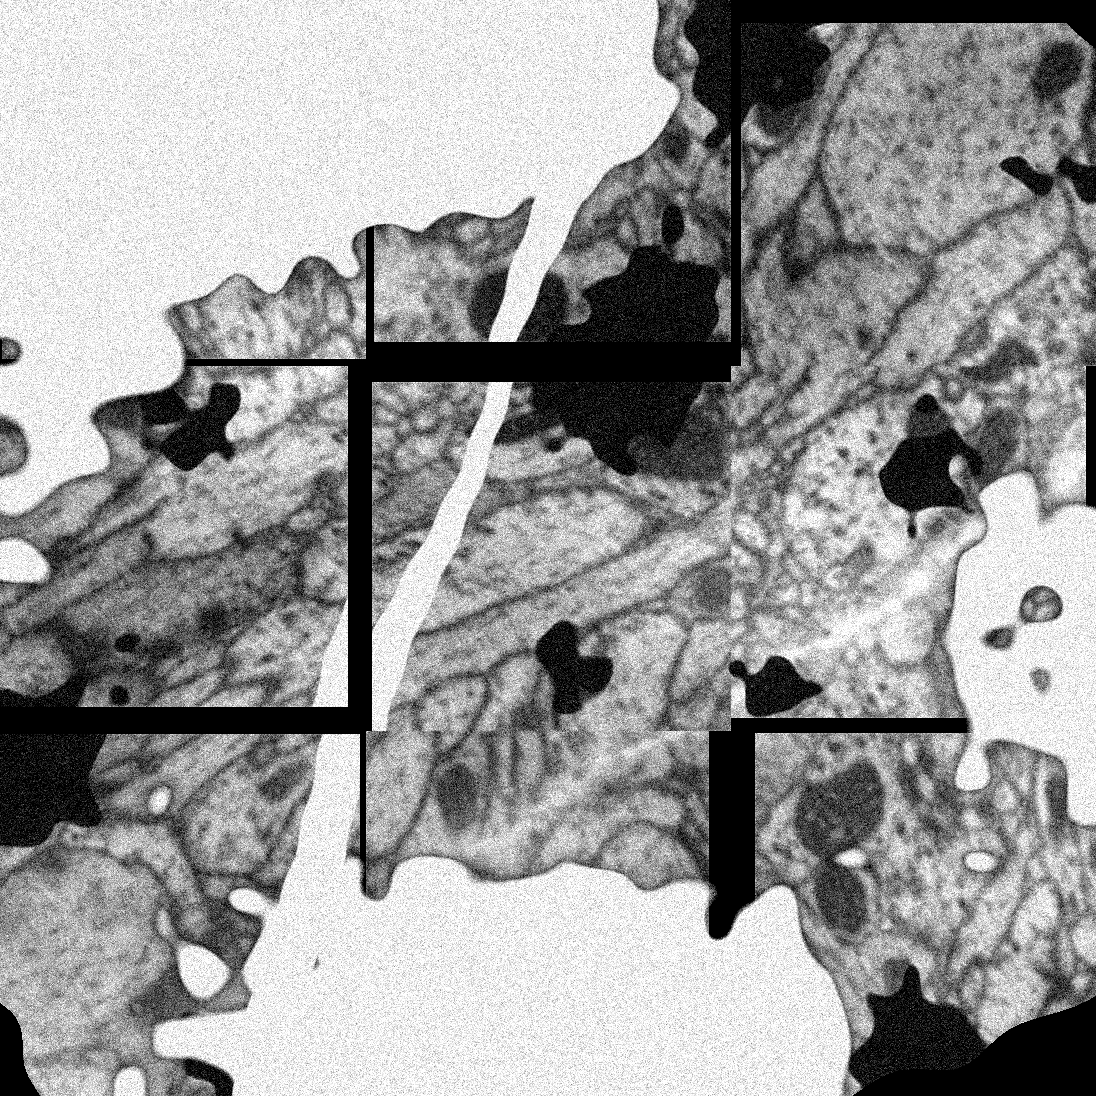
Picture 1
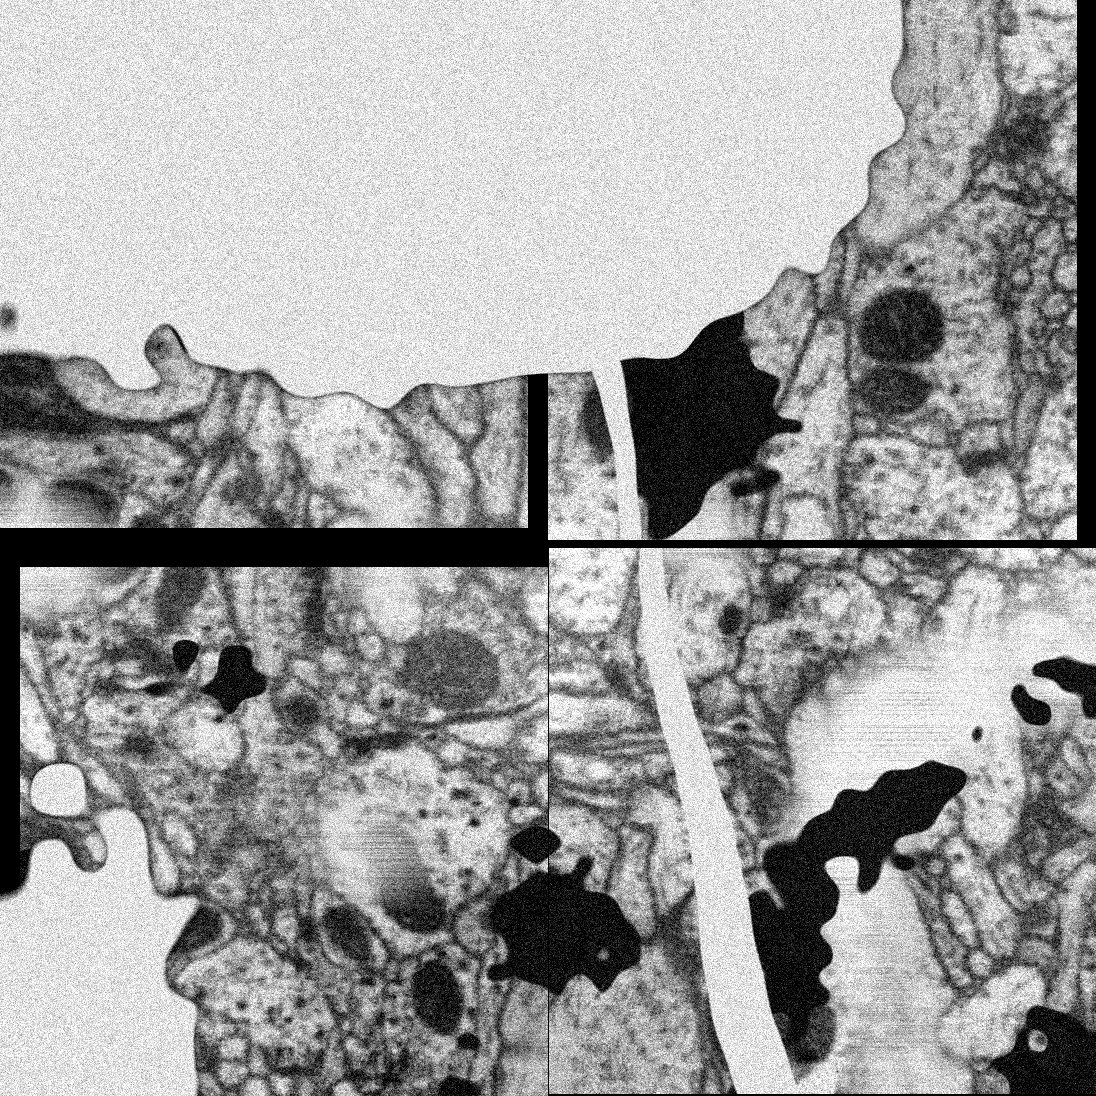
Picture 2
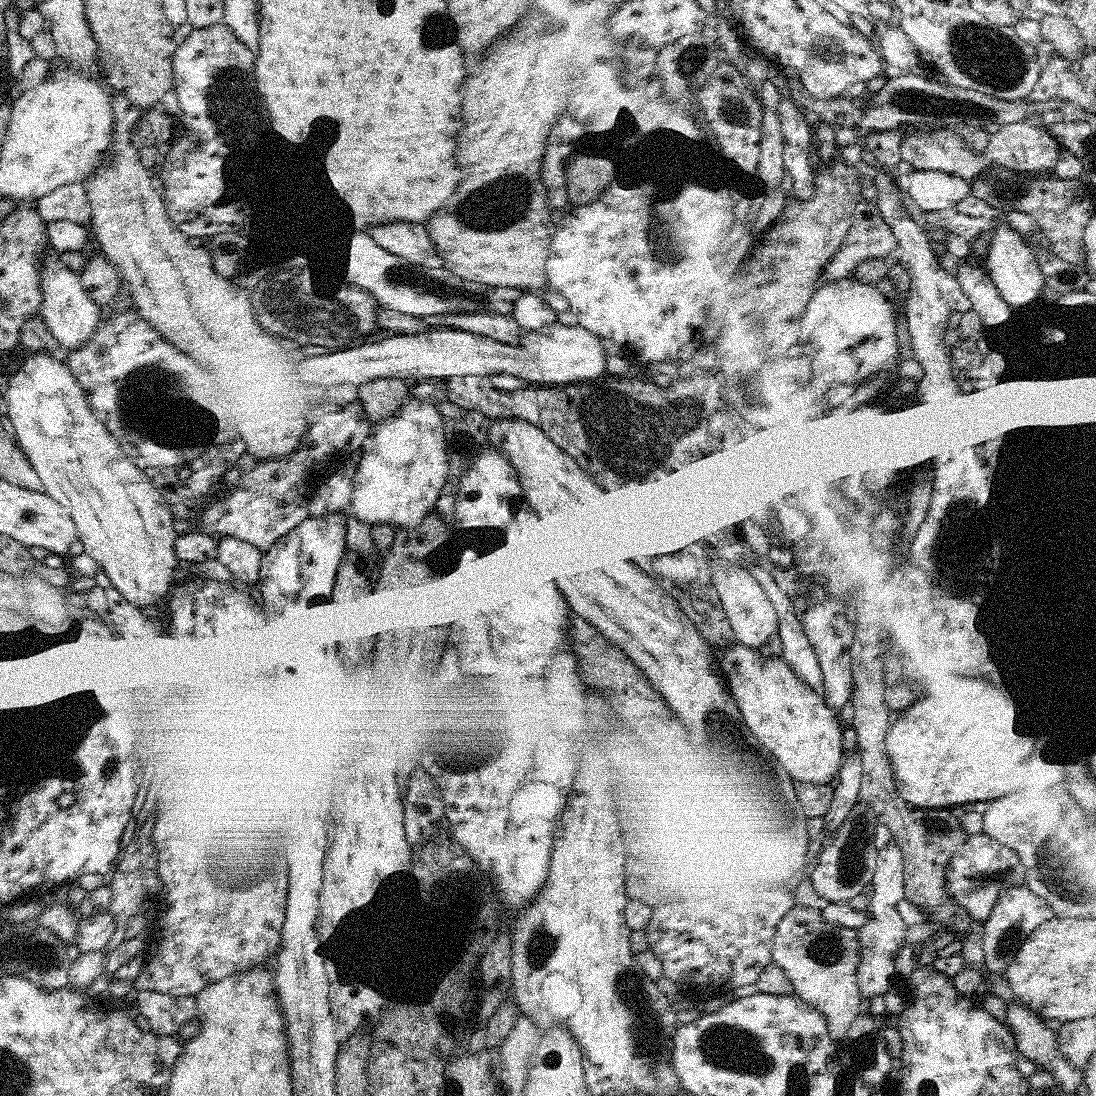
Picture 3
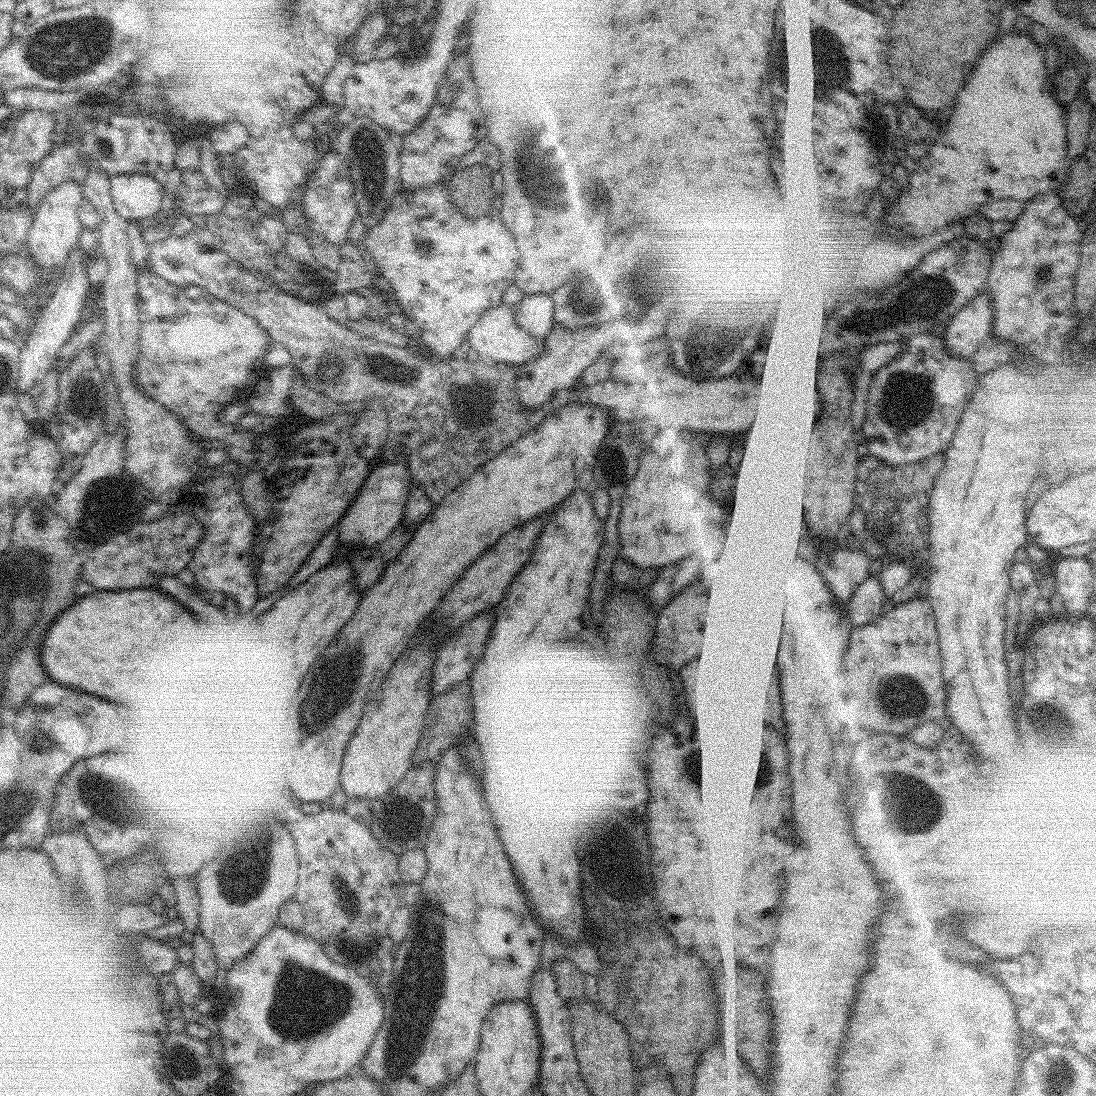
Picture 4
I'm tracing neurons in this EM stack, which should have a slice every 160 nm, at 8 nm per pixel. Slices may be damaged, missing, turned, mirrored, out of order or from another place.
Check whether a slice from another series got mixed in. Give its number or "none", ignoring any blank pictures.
none

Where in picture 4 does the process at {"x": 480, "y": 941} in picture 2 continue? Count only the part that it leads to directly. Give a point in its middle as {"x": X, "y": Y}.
{"x": 470, "y": 188}

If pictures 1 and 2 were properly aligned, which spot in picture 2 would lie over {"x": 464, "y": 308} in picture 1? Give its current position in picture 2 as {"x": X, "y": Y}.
{"x": 806, "y": 660}

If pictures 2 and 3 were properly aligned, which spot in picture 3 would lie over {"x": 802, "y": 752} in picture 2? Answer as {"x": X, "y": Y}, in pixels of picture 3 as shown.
{"x": 262, "y": 352}

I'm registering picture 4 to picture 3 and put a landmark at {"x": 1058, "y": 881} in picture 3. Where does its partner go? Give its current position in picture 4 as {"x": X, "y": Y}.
{"x": 38, "y": 800}

